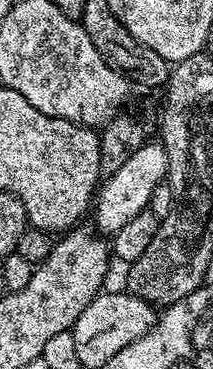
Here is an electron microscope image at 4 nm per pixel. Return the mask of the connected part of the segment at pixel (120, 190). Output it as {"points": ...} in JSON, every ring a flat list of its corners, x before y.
{"points":[[153,140,143,146,137,145,129,153,127,160,122,164,122,168,111,171,103,184,99,187,98,193,94,198,94,214,96,210,95,229,101,235,111,236,122,228,138,212,148,209,150,196,154,196,154,188,158,188,160,182,168,177,168,161,166,160,166,148,164,143,159,140]]}

